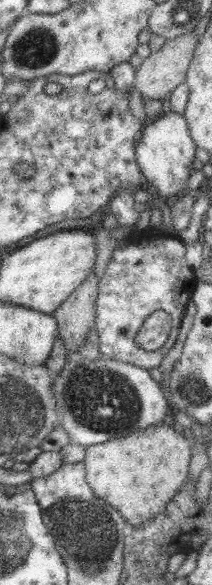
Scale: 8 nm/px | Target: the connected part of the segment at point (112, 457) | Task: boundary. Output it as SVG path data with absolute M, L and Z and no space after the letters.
M162 422L141 431L130 431L120 439L88 447L85 463L90 485L98 496L122 512L131 527L154 519L169 507L189 479L191 459L192 441L175 424Z

